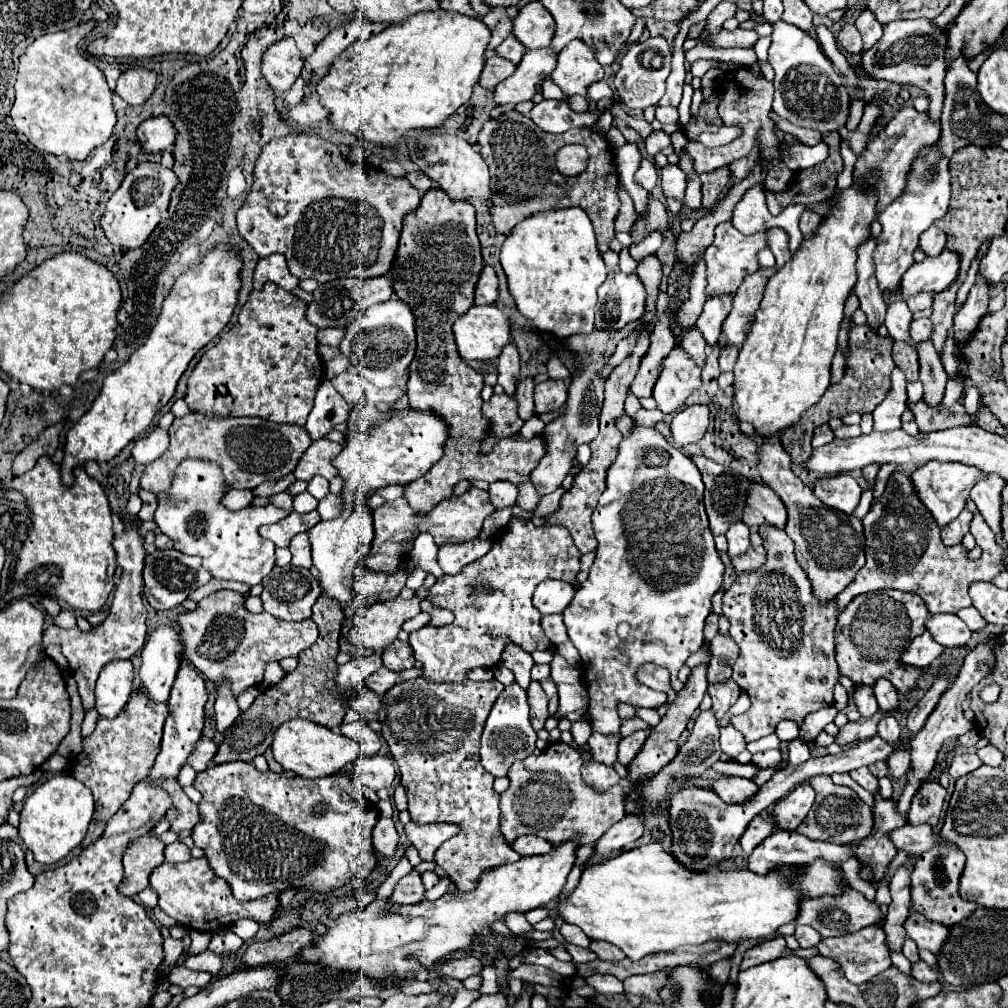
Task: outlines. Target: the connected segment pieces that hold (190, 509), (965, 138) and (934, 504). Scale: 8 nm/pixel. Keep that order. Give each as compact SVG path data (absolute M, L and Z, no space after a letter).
M185 459L179 465L169 493L177 499L177 505L167 505L161 495L153 521L175 541L175 549L201 557L205 569L211 571L215 579L239 581L253 587L269 575L275 565L275 545L263 539L257 529L261 527L261 521L275 521L275 515L287 515L287 511L277 509L275 505L249 505L237 513L227 511L221 505L221 497L225 495L225 479L219 465L197 459Z
M963 57L955 59L945 77L945 101L943 101L943 115L941 115L941 137L937 143L921 147L917 153L919 157L927 157L929 151L941 153L941 157L951 157L959 147L965 145L991 145L997 143L1005 135L1007 119L993 113L977 93L977 73L969 71Z
M929 461L911 473L911 481L917 497L921 497L921 503L925 505L925 509L933 513L933 519L937 521L939 527L945 527L963 511L969 489L977 483L977 479L979 479L977 469L969 465L957 465L957 463L945 463L945 461Z

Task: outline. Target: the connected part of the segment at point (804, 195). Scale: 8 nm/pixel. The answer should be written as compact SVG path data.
M825 135L823 141L829 145L829 157L823 163L799 171L783 193L767 191L767 207L771 215L779 215L791 203L817 203L833 195L837 175L843 171L843 159L837 147L837 135Z

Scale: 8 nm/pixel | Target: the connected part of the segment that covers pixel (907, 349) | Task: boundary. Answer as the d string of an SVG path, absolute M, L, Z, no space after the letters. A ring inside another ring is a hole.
M895 341L893 343L893 361L907 375L909 383L919 379L919 361L917 361L917 353L911 345L907 345L903 341Z

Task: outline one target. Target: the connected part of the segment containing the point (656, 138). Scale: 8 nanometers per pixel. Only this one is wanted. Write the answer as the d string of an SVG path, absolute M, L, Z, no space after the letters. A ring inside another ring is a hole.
M663 129L659 131L651 131L647 137L645 137L645 151L649 157L655 157L657 153L661 153L665 147L671 145L671 135L665 133Z

